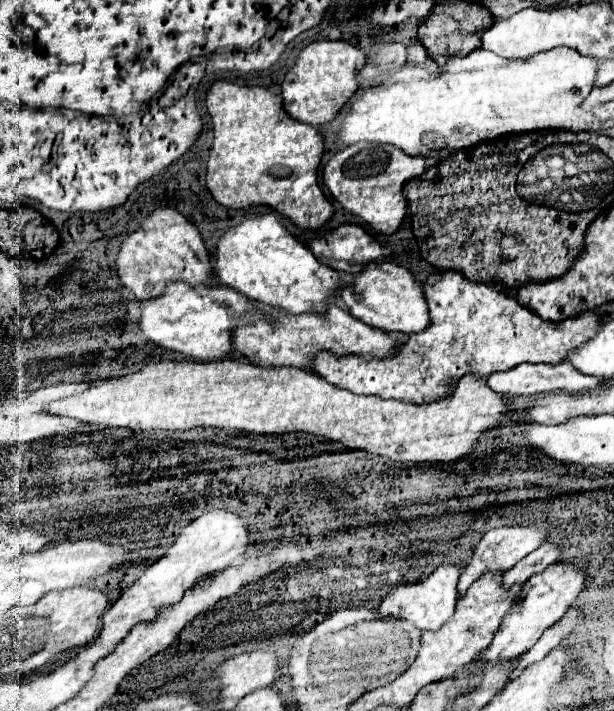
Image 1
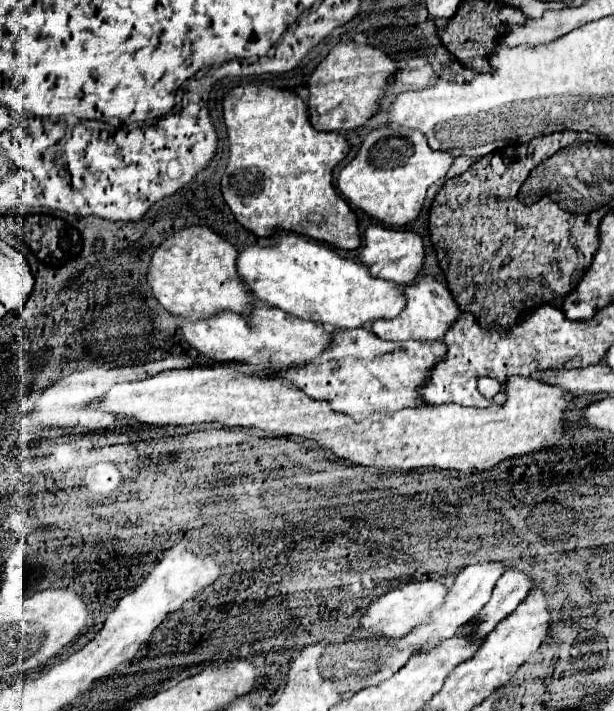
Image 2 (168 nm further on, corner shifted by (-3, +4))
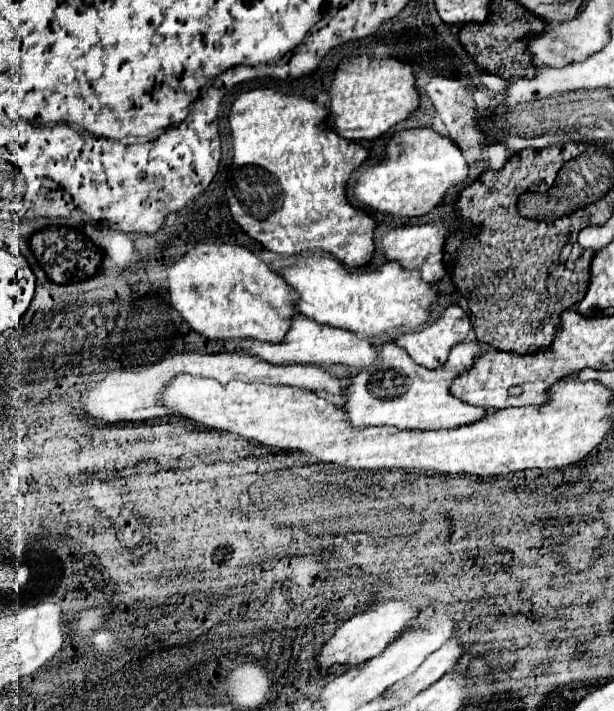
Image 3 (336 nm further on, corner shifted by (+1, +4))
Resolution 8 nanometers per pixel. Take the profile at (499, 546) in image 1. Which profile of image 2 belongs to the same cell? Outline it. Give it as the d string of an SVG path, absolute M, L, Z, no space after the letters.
M478 560L476 564L470 564L466 568L462 568L456 576L456 584L450 588L448 592L448 600L444 602L442 608L438 608L434 614L432 614L432 620L428 620L428 624L420 624L420 628L414 628L406 638L398 640L398 648L408 648L412 646L414 652L420 652L420 648L426 644L426 642L432 642L432 640L442 640L442 638L448 638L456 632L458 626L462 626L464 622L468 622L470 618L474 618L482 608L484 604L490 600L490 594L492 594L492 588L496 584L496 580L506 572L506 566L504 562L496 562L496 560Z

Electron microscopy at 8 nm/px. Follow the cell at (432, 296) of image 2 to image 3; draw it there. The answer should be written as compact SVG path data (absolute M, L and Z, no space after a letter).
M454 304L446 308L440 320L420 326L420 332L402 334L396 344L404 348L416 364L434 370L448 360L448 354L456 344L470 338L470 332L472 324L468 312Z

